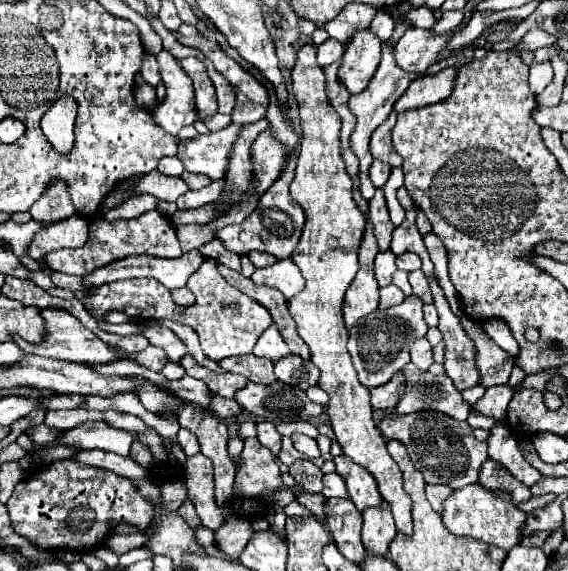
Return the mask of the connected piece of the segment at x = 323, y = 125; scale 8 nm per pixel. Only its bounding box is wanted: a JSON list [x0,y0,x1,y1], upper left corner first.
[288,45,410,535]

